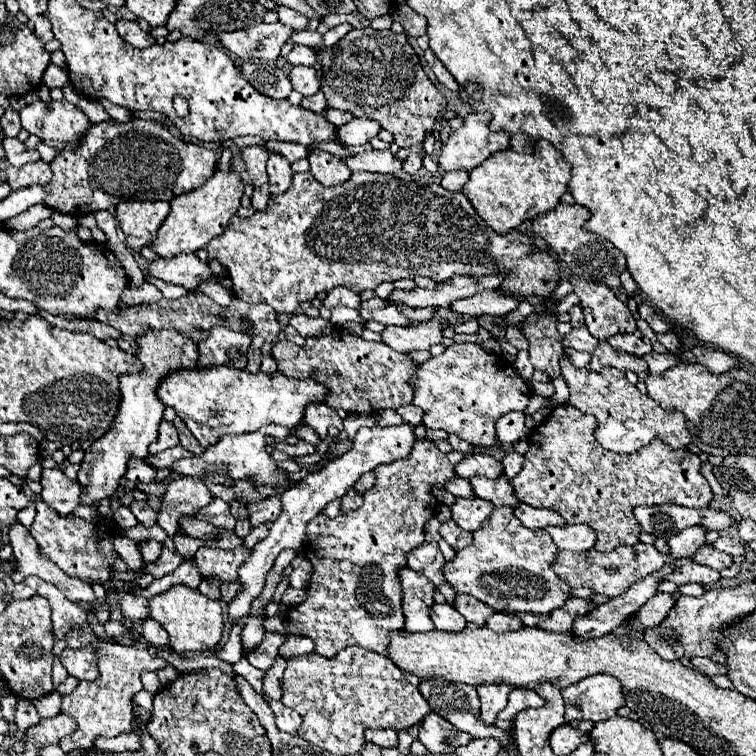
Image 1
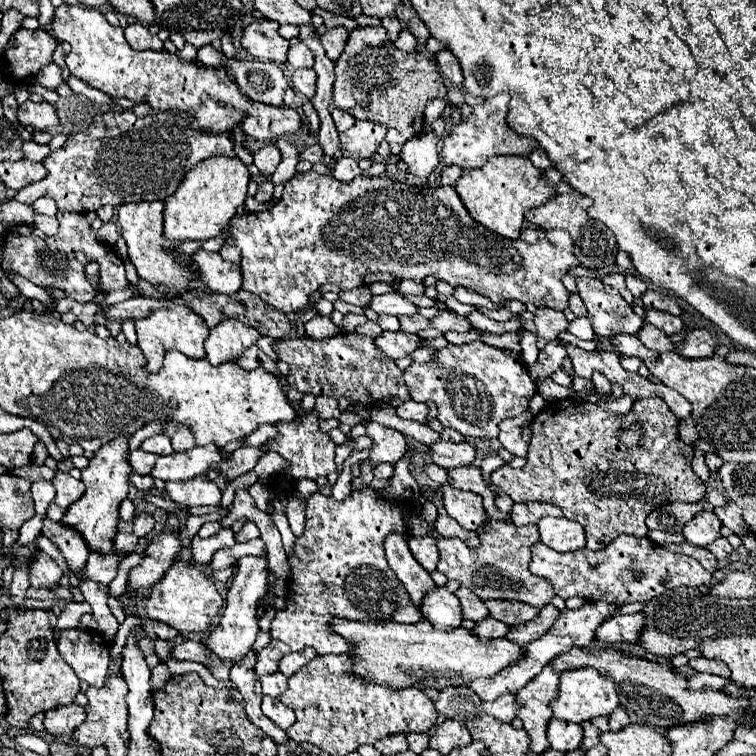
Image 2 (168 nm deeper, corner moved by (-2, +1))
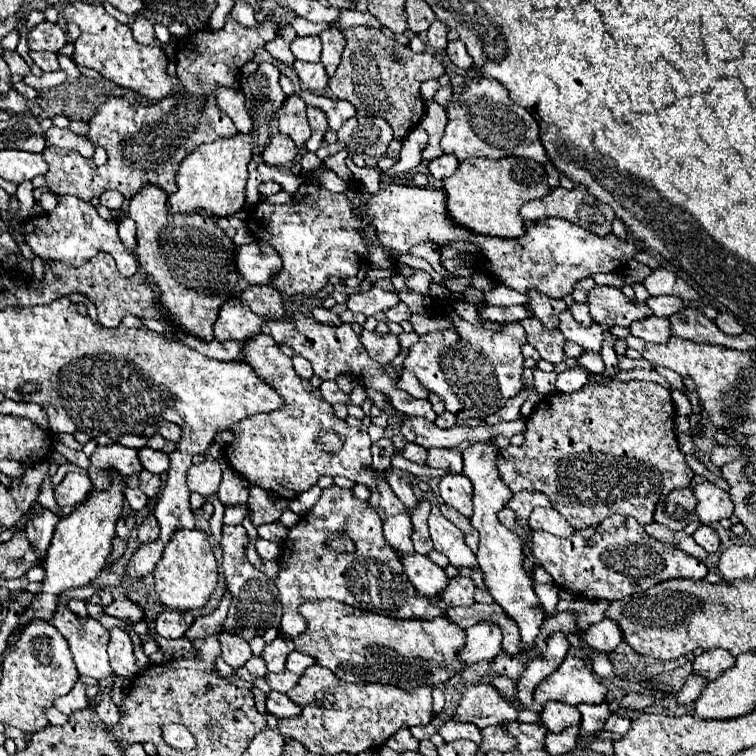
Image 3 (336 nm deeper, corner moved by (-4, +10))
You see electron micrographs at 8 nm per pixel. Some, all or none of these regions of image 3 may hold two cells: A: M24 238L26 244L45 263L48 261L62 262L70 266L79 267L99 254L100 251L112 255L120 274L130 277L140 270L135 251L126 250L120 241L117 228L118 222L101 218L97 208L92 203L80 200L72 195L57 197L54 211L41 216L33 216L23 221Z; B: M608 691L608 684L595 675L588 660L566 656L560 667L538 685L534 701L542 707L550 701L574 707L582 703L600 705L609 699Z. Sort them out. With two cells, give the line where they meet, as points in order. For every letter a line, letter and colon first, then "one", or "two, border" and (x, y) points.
A: one
B: one

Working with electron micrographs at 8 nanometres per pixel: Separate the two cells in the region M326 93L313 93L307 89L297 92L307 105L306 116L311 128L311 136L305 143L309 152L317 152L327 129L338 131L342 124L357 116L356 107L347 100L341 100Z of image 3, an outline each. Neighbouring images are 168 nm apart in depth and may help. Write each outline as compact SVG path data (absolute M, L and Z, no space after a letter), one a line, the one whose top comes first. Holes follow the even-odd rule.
M307 89L297 92L297 95L300 95L304 99L307 106L320 108L326 114L329 129L338 131L346 120L357 116L356 107L347 100L341 100L328 94L328 98L322 96L325 94L313 93Z
M307 106L306 116L311 128L311 136L308 138L308 141L306 141L305 148L307 148L309 152L315 153L318 151L318 147L320 147L326 130L329 129L329 125L326 114L324 114L320 108Z

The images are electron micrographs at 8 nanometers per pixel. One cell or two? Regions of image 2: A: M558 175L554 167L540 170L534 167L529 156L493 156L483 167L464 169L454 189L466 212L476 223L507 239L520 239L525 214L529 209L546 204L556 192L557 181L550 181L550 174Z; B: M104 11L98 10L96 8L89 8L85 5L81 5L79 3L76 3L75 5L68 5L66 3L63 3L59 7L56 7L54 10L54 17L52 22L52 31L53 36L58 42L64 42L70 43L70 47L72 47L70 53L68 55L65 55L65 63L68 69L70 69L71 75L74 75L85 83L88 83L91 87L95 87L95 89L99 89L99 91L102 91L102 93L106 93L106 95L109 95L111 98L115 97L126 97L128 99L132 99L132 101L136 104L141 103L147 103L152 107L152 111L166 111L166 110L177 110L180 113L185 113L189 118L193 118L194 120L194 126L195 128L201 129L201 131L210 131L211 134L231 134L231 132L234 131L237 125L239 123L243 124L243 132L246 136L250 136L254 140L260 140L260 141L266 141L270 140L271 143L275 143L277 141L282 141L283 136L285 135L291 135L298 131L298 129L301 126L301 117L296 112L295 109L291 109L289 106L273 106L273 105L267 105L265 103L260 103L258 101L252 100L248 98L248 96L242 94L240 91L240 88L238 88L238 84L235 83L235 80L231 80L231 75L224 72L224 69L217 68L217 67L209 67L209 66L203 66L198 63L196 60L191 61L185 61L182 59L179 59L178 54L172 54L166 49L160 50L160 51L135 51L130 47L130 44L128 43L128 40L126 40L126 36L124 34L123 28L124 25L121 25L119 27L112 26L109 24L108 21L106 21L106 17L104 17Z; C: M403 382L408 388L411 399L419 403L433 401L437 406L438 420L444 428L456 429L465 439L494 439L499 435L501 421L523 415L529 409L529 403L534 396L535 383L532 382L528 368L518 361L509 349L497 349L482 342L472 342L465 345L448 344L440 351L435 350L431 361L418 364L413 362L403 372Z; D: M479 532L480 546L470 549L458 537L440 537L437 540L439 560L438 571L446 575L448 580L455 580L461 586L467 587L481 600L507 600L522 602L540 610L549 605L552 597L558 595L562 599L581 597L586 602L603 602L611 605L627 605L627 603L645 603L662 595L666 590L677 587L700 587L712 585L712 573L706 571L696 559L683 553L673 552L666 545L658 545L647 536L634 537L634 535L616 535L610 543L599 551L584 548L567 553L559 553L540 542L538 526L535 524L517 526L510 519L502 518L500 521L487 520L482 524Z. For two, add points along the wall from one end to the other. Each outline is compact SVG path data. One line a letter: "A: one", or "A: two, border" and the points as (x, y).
A: one
B: one
C: one
D: two, border (539, 542), (536, 542), (530, 548), (528, 568), (532, 573), (547, 580), (555, 594)

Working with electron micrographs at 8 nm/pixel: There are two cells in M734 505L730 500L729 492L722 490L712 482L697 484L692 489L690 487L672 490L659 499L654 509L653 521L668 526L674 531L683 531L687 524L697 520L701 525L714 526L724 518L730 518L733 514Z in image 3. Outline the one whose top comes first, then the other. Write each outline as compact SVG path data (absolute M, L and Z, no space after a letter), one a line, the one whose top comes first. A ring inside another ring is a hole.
M706 481L697 484L693 491L698 500L695 513L701 525L714 526L732 516L734 505L726 490Z
M692 488L672 490L659 499L654 509L653 521L674 531L683 531L687 524L697 520L695 508L698 503Z

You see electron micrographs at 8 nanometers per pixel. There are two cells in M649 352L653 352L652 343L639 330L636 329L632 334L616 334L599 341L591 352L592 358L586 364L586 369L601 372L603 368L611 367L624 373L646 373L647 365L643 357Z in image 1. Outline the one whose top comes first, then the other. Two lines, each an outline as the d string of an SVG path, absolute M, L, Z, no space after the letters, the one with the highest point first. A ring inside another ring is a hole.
M637 329L632 334L616 334L611 338L607 338L607 341L615 350L637 357L644 357L649 352L653 352L651 341Z
M600 340L591 354L592 358L586 364L586 369L589 371L601 372L603 368L611 367L624 373L629 371L636 374L647 372L647 365L643 357L617 351L612 348L612 345L608 344L607 340Z

